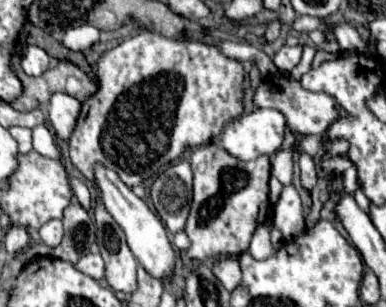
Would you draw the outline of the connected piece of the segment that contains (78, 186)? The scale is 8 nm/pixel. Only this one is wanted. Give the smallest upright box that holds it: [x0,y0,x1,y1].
[70,178,92,210]

